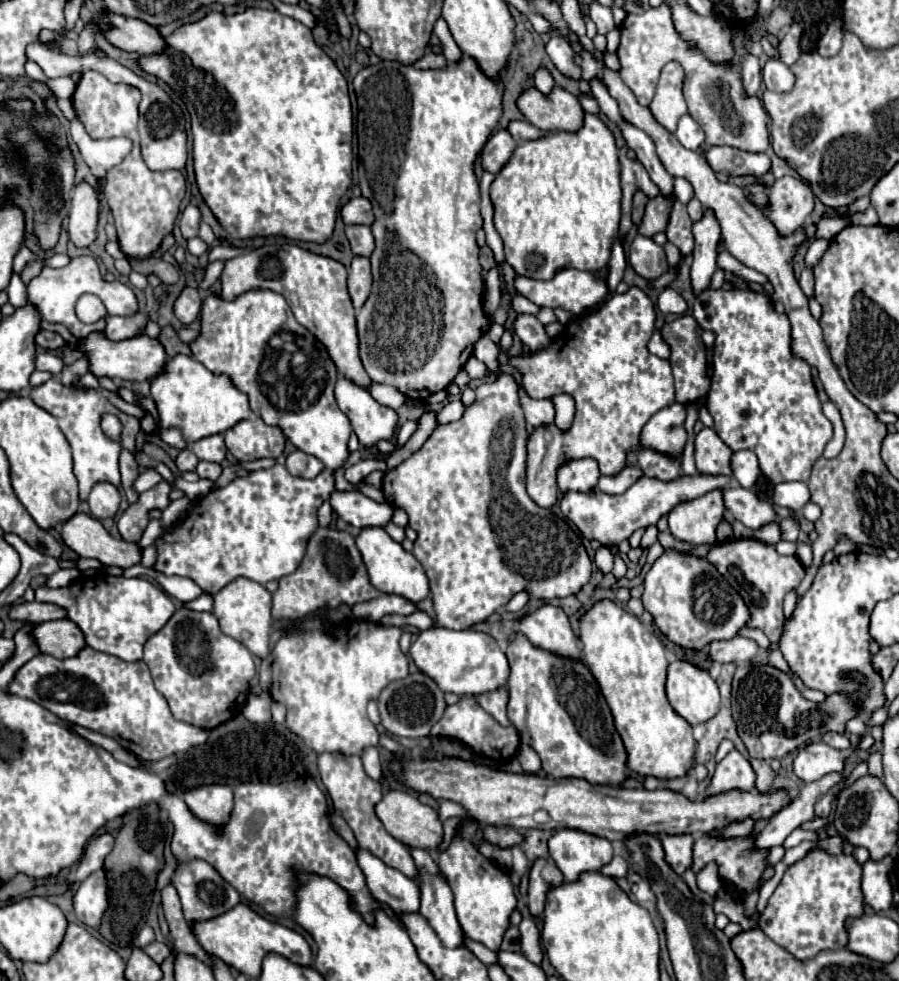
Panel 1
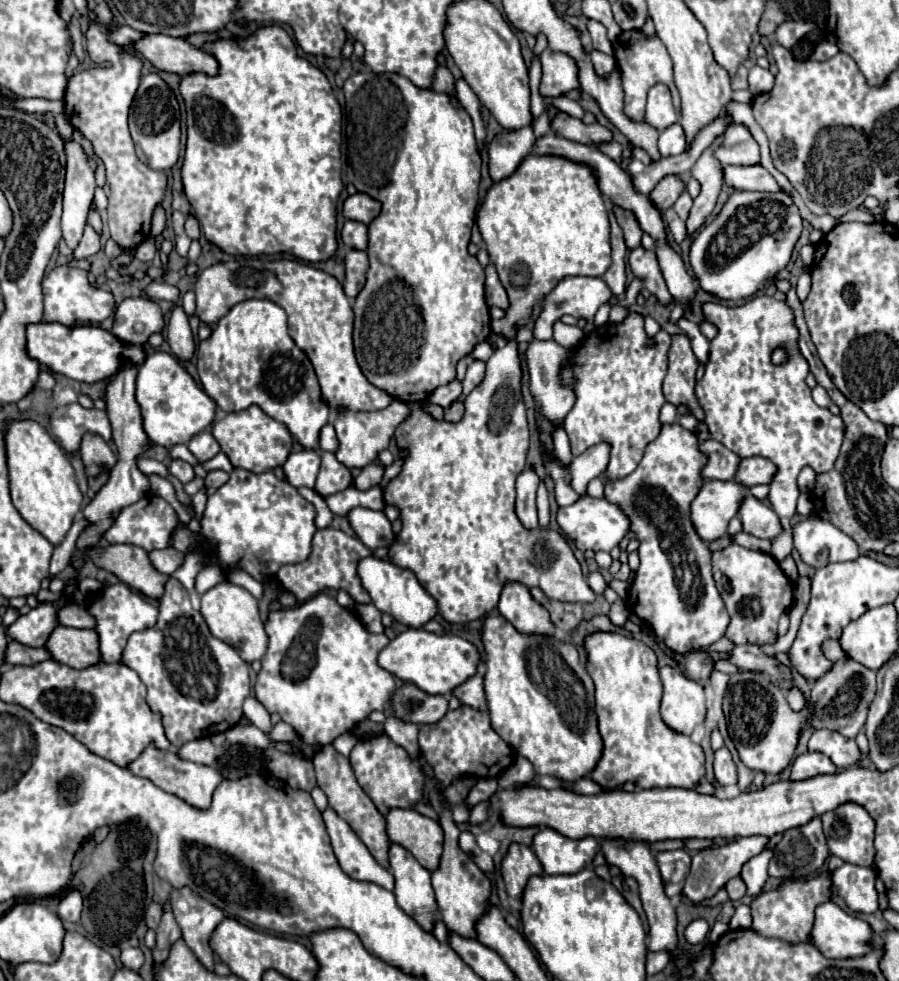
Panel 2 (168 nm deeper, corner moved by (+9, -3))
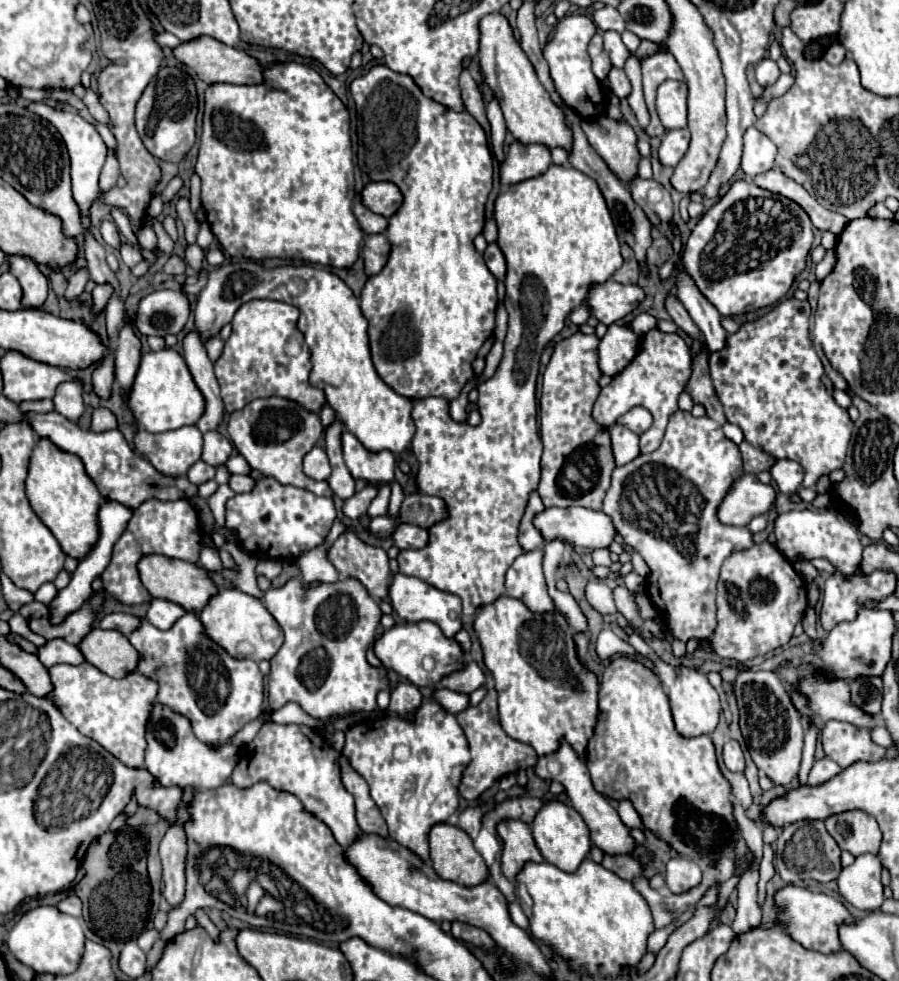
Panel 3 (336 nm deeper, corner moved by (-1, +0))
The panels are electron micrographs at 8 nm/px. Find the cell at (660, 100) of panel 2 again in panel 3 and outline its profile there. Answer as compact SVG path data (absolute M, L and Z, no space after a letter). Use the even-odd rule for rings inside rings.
M664 81L658 87L658 99L656 99L656 109L660 115L662 125L670 129L684 129L686 127L686 97L688 97L688 87L684 81Z

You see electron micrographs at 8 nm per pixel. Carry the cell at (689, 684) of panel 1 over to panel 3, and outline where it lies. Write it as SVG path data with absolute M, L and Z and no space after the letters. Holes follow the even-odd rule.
M615 623L611 624L612 631L620 638L630 643L636 651L652 661L652 669L654 673L660 677L662 689L670 699L670 707L672 707L672 717L676 723L676 729L682 737L698 737L698 735L708 735L716 729L718 719L720 719L720 699L716 689L708 683L706 675L702 671L696 669L688 669L688 667L672 667L668 663L664 663L647 642L636 633L627 635L620 626Z

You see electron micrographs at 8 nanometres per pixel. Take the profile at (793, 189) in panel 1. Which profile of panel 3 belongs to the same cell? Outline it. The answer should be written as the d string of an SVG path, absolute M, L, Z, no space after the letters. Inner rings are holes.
M734 181L726 195L722 195L718 203L714 203L692 229L684 245L680 265L722 317L736 317L742 313L758 311L762 307L770 307L786 297L794 279L806 267L812 241L812 221L806 217L806 211L800 205L794 205L794 201L770 193L752 181ZM734 227L744 229L746 233L734 233Z

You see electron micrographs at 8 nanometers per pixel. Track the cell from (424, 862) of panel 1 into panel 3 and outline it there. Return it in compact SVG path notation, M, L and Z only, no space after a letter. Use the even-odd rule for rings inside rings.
M426 701L416 709L414 719L386 715L372 721L366 731L364 723L354 725L346 731L342 755L370 785L370 795L388 823L390 837L414 849L422 859L428 859L428 833L434 825L446 823L456 813L460 801L458 785L472 759L456 715L436 701ZM398 745L408 747L410 757L396 759L394 749Z

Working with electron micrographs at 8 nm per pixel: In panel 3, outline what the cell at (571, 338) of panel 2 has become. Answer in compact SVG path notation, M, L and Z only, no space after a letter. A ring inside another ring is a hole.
M580 305L576 311L570 313L570 321L572 321L574 325L584 325L590 315L592 315L592 313L590 313L590 307L588 307L588 305Z

